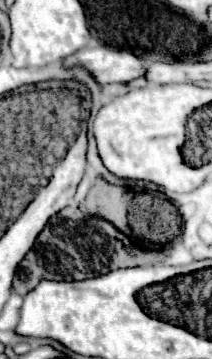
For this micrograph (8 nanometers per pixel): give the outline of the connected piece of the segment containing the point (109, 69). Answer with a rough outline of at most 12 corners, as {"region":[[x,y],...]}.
{"region":[[79,50],[63,68],[85,68],[97,84],[129,82],[145,68],[135,54]]}

